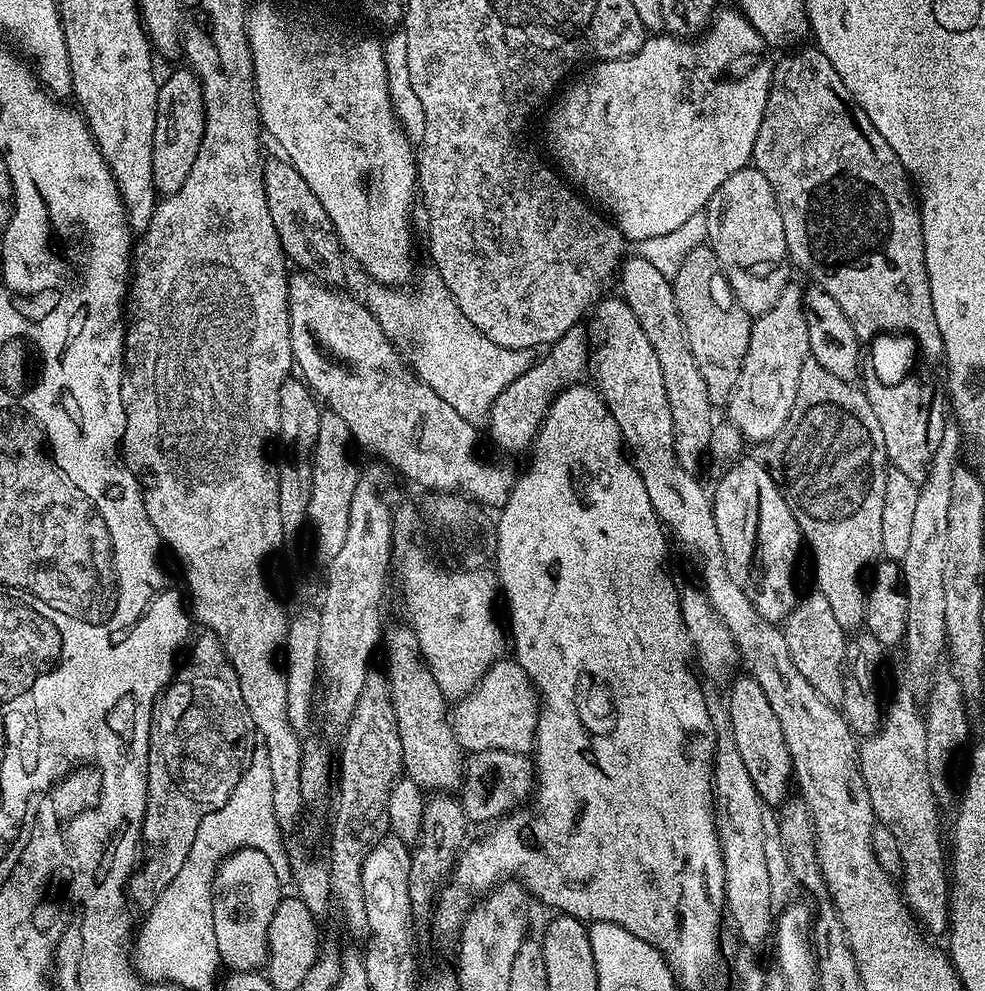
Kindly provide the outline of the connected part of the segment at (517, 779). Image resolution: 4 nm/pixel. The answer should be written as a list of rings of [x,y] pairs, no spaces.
[[[482,750],[471,753],[464,761],[464,779],[460,782],[458,799],[473,825],[487,825],[507,816],[512,809],[521,807],[533,792],[534,764],[525,753]]]

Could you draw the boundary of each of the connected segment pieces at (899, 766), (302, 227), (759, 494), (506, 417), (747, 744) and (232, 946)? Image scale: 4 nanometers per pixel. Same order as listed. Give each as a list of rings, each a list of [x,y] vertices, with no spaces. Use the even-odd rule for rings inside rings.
[[[900,688],[896,697],[887,701],[884,718],[880,721],[880,728],[872,735],[863,737],[859,741],[860,769],[862,782],[866,782],[866,791],[870,794],[872,813],[879,823],[894,834],[898,842],[898,852],[902,862],[902,891],[904,900],[912,915],[925,929],[943,933],[948,922],[948,890],[950,887],[950,872],[946,867],[946,840],[940,837],[940,812],[938,801],[932,792],[930,770],[926,758],[926,726],[925,713],[916,705],[916,696],[908,688]]]
[[[268,156],[263,166],[263,190],[266,192],[266,206],[270,206],[270,218],[274,221],[274,230],[278,230],[280,245],[285,257],[293,265],[297,264],[301,273],[310,275],[321,284],[340,286],[344,280],[344,260],[346,253],[340,247],[340,239],[330,222],[330,214],[326,214],[322,202],[314,198],[314,190],[310,189],[309,183],[300,175],[297,168],[282,156]]]
[[[737,459],[729,467],[733,468],[717,482],[716,492],[714,488],[714,495],[712,496],[712,513],[714,514],[714,522],[718,526],[718,538],[722,538],[722,550],[726,554],[726,566],[730,570],[730,578],[734,578],[734,582],[738,582],[738,586],[742,586],[746,598],[750,598],[750,602],[754,602],[754,610],[758,610],[758,614],[762,614],[762,618],[766,618],[771,624],[779,625],[781,622],[787,620],[789,614],[796,609],[798,599],[798,591],[796,592],[796,563],[800,560],[800,548],[802,549],[800,527],[790,510],[790,506],[786,502],[782,489],[774,482],[774,478],[768,473],[767,467],[761,461],[759,464],[756,460],[744,459]]]
[[[577,326],[566,330],[560,340],[555,340],[547,349],[544,357],[537,359],[532,367],[526,370],[498,398],[490,408],[486,421],[486,429],[492,435],[492,440],[504,452],[516,452],[522,448],[527,449],[536,438],[536,431],[544,420],[544,415],[556,401],[559,392],[565,388],[581,383],[584,375],[590,372],[590,344],[584,337],[583,327]]]
[[[750,675],[738,676],[731,681],[732,689],[728,692],[727,727],[732,733],[738,754],[742,754],[742,762],[746,762],[750,782],[754,782],[760,799],[768,806],[783,805],[789,799],[788,787],[793,787],[794,777],[790,750],[786,748],[786,734],[782,734],[782,722],[770,707],[762,686],[758,686]]]
[[[239,848],[221,860],[213,884],[214,934],[217,935],[221,963],[231,971],[255,971],[265,965],[268,956],[270,920],[282,899],[282,885],[264,851]]]

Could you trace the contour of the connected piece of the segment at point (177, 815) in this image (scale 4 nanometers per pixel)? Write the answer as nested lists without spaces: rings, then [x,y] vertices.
[[[203,634],[193,639],[192,653],[188,661],[179,665],[169,685],[160,693],[152,708],[150,738],[148,739],[148,789],[146,790],[146,814],[140,831],[138,867],[128,879],[126,889],[131,903],[141,910],[153,908],[166,886],[174,882],[178,870],[182,870],[190,855],[190,845],[198,835],[198,825],[206,814],[214,814],[230,798],[238,778],[242,778],[245,766],[252,759],[252,751],[258,746],[258,733],[250,718],[250,710],[242,698],[242,686],[234,666],[228,661],[226,650],[218,637]]]

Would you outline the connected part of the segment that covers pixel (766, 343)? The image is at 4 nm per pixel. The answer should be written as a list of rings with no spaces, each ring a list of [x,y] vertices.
[[[796,282],[788,283],[782,290],[778,302],[774,302],[774,306],[770,306],[770,310],[766,310],[752,321],[748,353],[740,366],[740,377],[736,383],[736,388],[726,405],[727,419],[744,435],[745,441],[761,440],[761,442],[767,442],[772,440],[782,430],[782,426],[794,406],[794,394],[798,394],[800,371],[806,361],[810,359],[808,350],[810,334],[806,330],[804,293],[805,289],[799,288]]]

